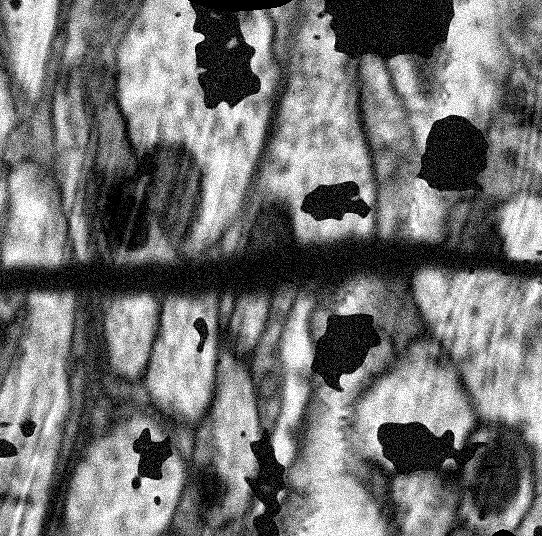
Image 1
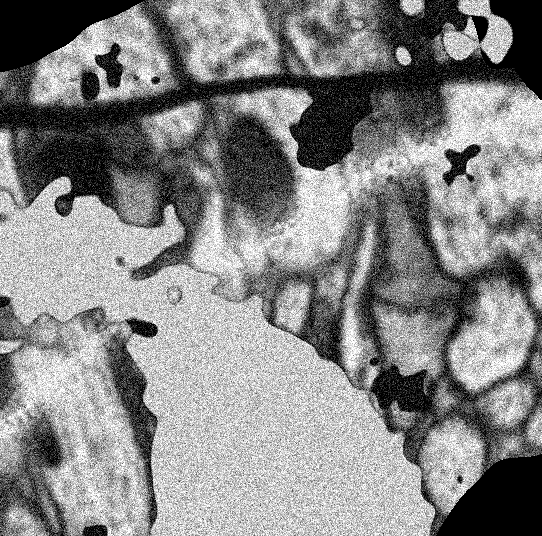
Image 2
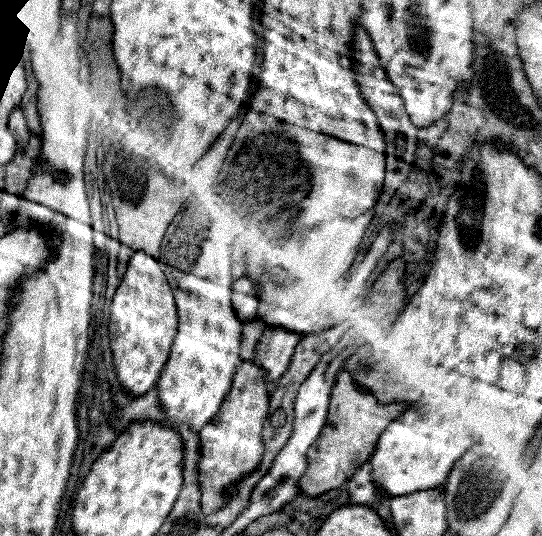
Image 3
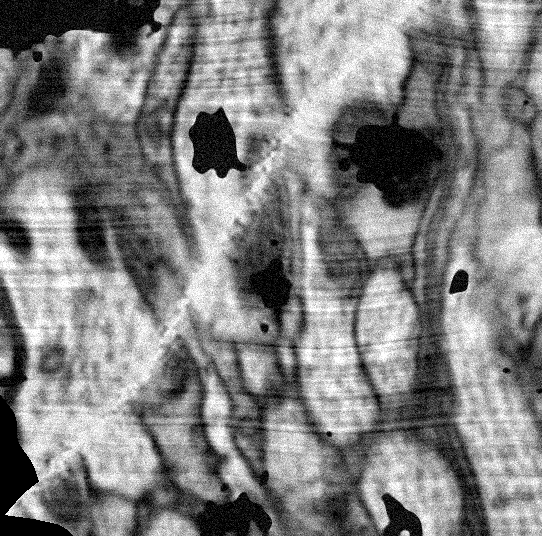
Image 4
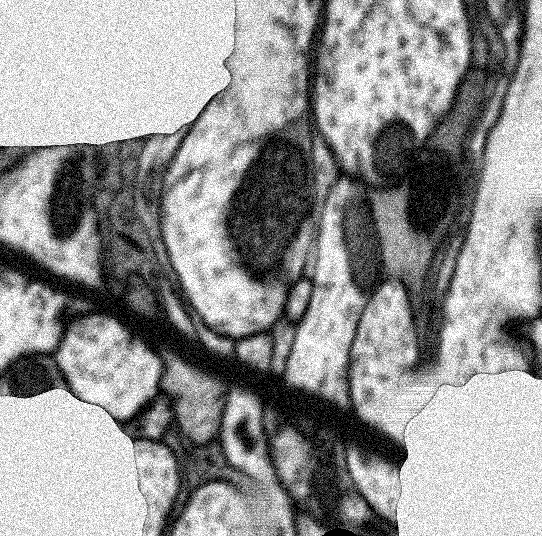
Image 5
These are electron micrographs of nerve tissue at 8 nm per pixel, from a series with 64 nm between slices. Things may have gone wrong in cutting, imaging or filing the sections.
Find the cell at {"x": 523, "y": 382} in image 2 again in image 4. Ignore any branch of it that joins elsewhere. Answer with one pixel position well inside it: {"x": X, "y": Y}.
{"x": 113, "y": 521}

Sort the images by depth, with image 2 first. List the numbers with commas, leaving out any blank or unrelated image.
2, 5, 3, 4, 1

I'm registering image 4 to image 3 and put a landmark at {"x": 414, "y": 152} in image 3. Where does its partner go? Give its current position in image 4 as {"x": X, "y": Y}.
{"x": 141, "y": 147}

